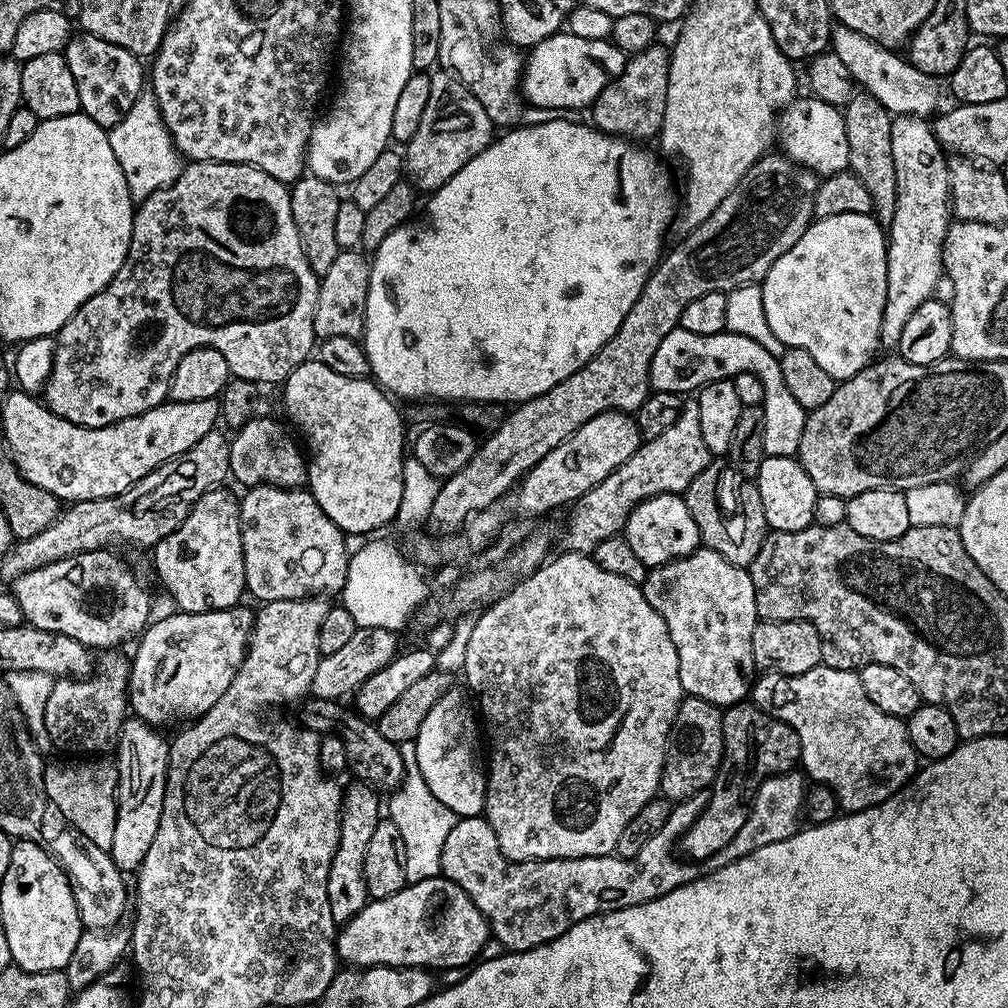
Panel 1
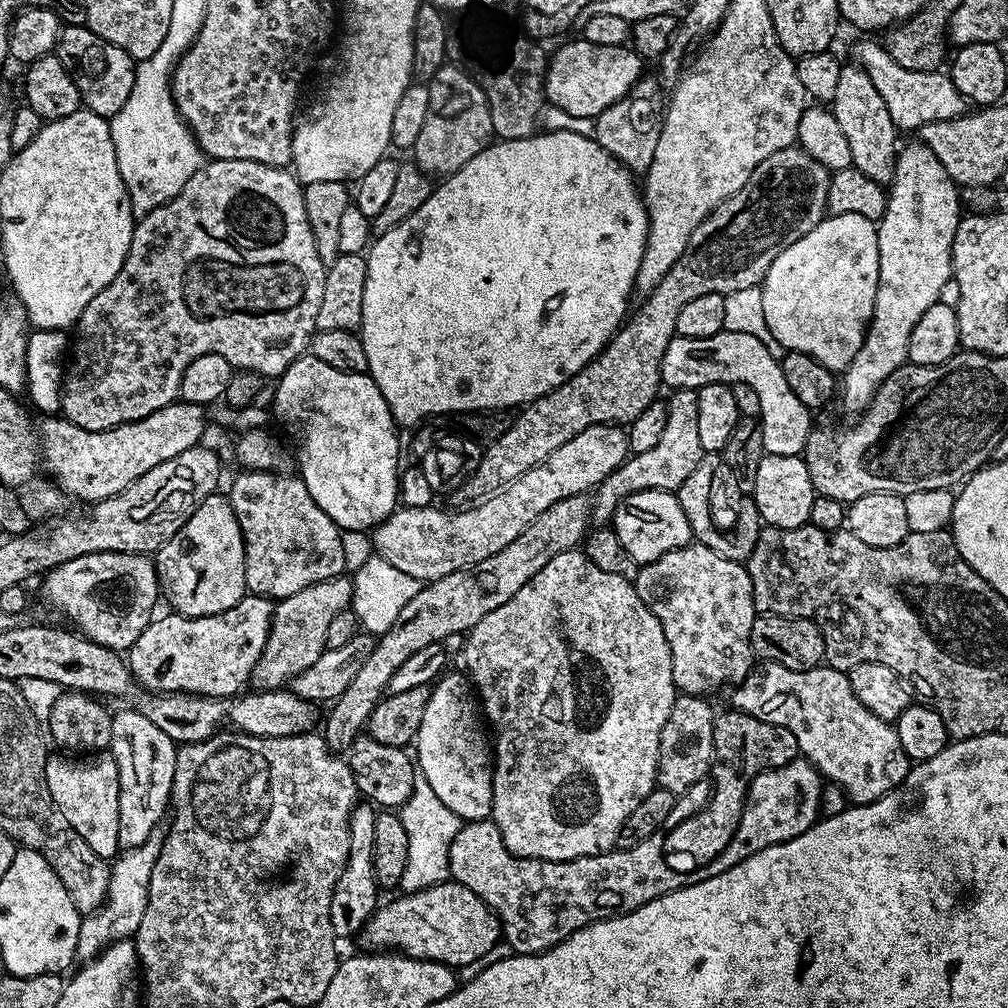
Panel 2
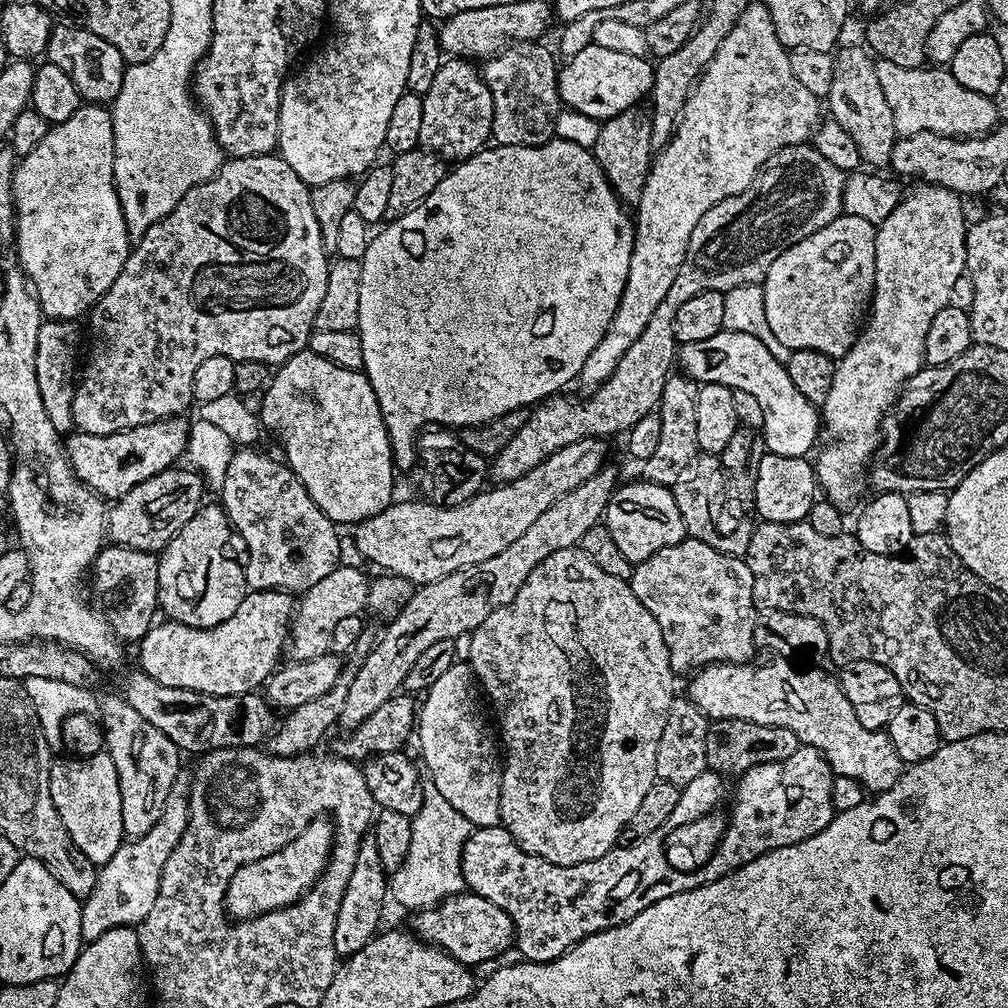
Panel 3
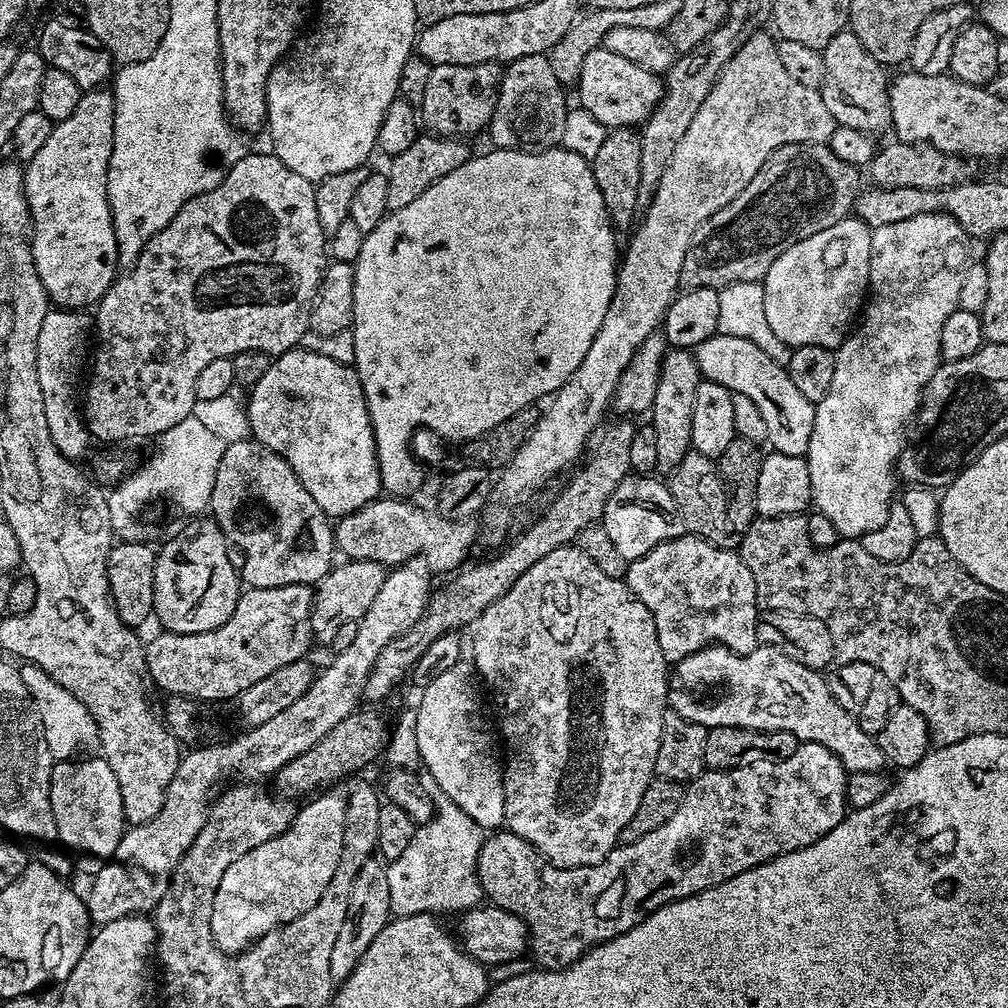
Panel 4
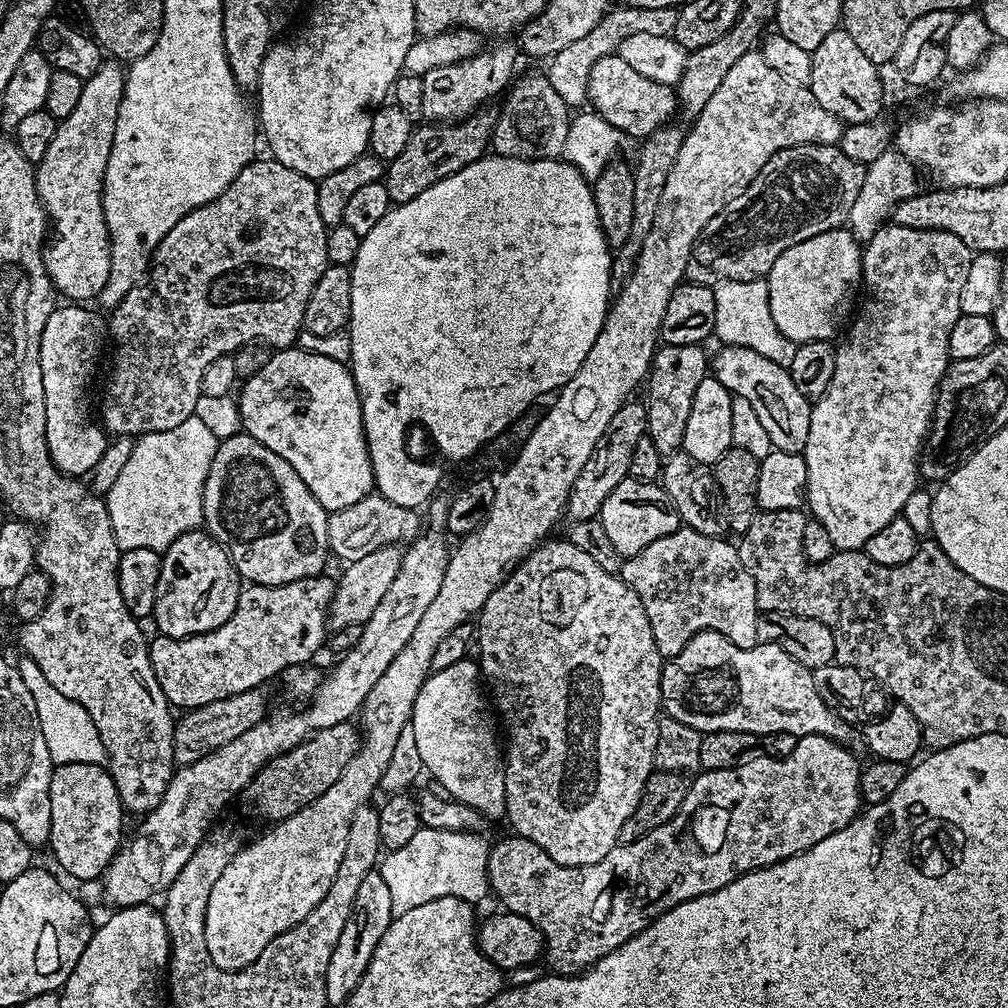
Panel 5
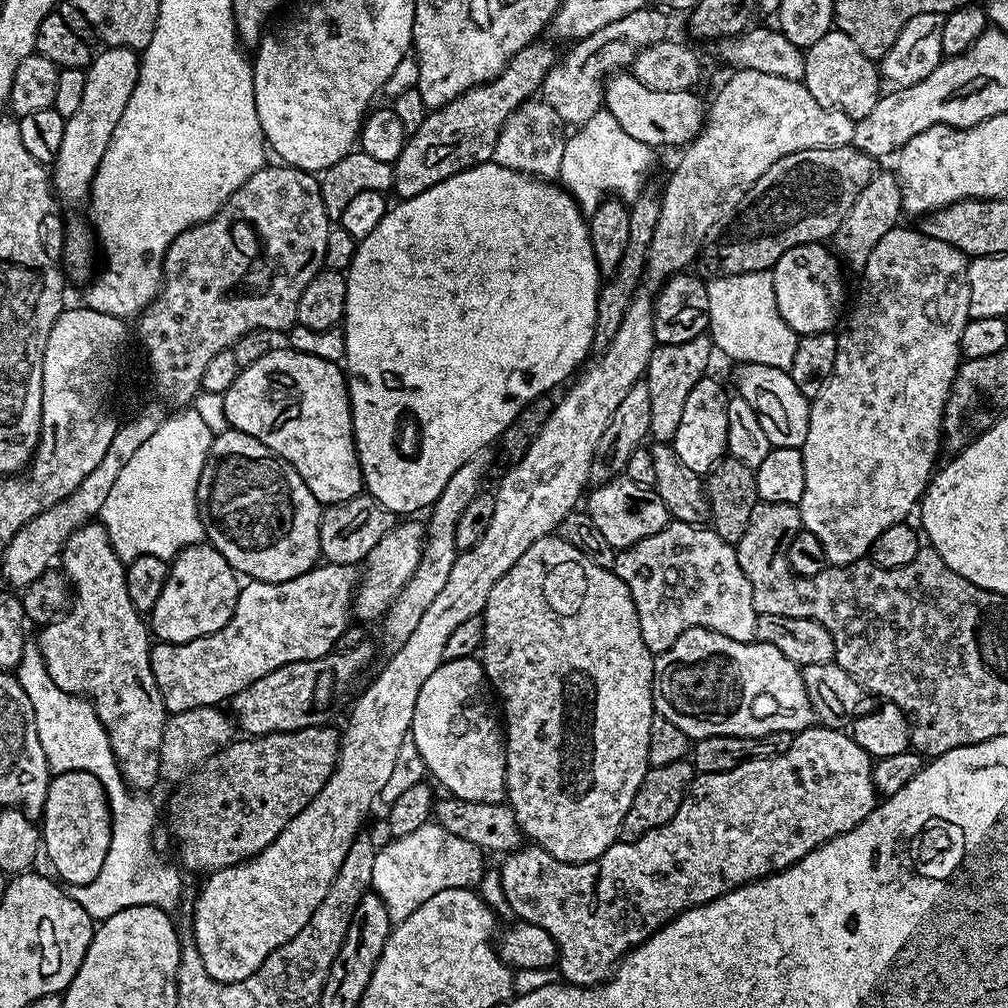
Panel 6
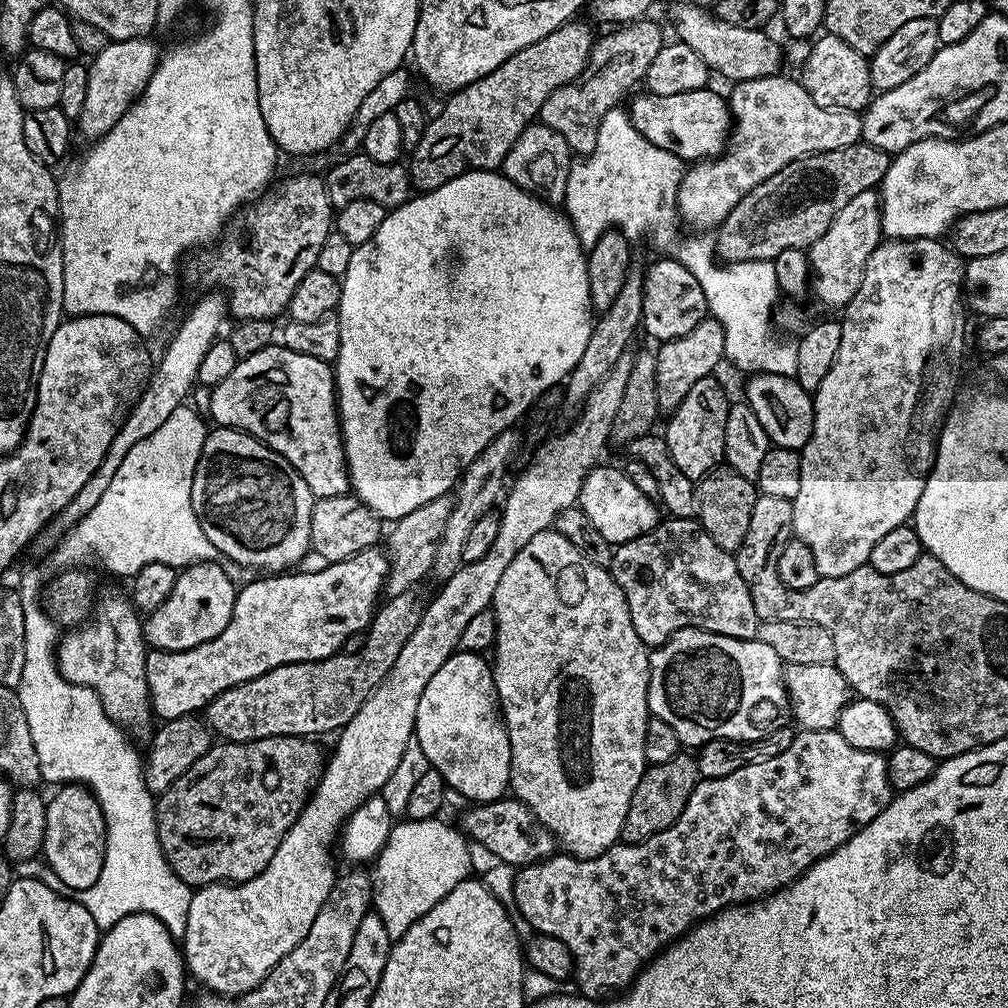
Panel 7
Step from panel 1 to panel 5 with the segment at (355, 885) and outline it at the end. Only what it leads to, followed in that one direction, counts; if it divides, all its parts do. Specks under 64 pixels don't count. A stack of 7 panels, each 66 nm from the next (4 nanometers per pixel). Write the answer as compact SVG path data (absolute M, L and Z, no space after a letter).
M373 870L362 878L358 886L354 906L350 906L350 918L346 918L346 926L338 938L338 946L334 946L334 954L330 954L330 966L326 966L326 998L328 1004L342 1006L354 994L354 986L362 982L362 974L366 974L366 966L370 966L370 958L374 958L374 946L382 942L382 934L393 922L390 890L378 870Z

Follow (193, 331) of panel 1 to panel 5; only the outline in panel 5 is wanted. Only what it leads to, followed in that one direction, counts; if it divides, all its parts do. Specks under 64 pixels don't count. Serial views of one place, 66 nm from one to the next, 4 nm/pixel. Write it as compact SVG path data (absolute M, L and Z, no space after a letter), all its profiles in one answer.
M274 158L260 159L253 159L252 163L244 167L238 174L238 178L234 178L234 182L230 182L230 186L226 186L226 190L218 194L218 198L190 210L180 219L178 226L174 226L174 230L170 230L170 234L166 234L166 238L158 242L146 279L132 288L130 294L111 309L106 320L106 332L110 337L111 347L112 344L116 347L116 353L112 356L112 369L108 372L108 381L104 384L100 412L98 408L99 423L109 437L140 438L146 432L165 432L174 430L174 426L182 426L186 418L195 415L195 407L201 395L202 370L206 370L206 366L210 366L214 358L233 354L245 344L259 342L279 350L293 347L297 343L304 327L306 302L310 302L310 294L318 278L322 278L324 269L329 265L326 254L328 228L322 222L322 214L318 214L317 181L298 174L298 170L290 170L290 166L282 166L282 162Z

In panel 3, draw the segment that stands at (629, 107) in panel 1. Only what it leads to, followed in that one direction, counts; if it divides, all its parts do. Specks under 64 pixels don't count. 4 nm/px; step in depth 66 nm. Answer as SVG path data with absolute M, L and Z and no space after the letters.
M644 106L622 110L622 114L603 121L597 128L600 129L596 132L596 141L590 144L590 151L598 166L602 166L621 204L635 206L642 198L642 186L646 186L646 178L654 159L652 113Z

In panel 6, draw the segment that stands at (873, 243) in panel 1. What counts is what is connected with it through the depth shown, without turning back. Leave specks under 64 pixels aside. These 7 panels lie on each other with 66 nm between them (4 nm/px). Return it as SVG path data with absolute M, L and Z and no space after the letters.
M823 243L794 246L790 250L786 250L786 254L782 254L782 258L778 258L778 262L770 269L774 282L774 298L778 306L778 314L782 314L786 326L790 326L790 330L794 330L799 337L833 331L841 323L842 313L845 311L845 269L842 267L837 253L831 247L828 247L829 249L824 247L828 246Z

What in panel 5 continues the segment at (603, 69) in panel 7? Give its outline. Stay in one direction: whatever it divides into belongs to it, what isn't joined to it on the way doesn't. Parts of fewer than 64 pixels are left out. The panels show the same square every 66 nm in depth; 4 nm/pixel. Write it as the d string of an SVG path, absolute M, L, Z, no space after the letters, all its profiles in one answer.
M631 6L613 7L602 18L602 22L598 22L588 34L583 35L578 42L574 42L571 46L566 46L566 50L558 50L558 54L547 61L546 75L550 86L554 86L555 92L562 98L562 102L566 102L570 106L583 105L588 99L590 70L594 70L594 62L598 62L598 58L613 55L619 49L621 42L630 38L630 34L671 36L676 21L676 13L677 9L675 8L650 10L649 8Z

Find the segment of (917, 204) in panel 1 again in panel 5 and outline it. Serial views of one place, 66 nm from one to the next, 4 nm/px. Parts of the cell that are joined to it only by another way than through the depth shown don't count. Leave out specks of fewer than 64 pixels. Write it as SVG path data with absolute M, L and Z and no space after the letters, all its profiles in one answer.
M888 222L885 223L875 234L874 238L870 238L863 245L864 253L864 275L862 277L863 287L868 288L869 296L865 298L859 305L858 311L855 313L854 319L851 321L850 327L847 329L846 335L839 341L836 348L836 361L834 362L834 378L830 378L830 386L826 386L823 396L819 396L812 404L812 413L810 414L810 434L806 438L806 446L802 453L806 462L806 478L808 479L808 498L806 501L807 511L810 513L811 519L818 521L826 530L826 534L830 538L830 542L834 542L834 546L841 552L859 552L863 549L866 542L870 542L870 538L874 538L874 534L878 534L878 530L882 530L882 526L886 526L886 522L890 522L895 516L903 513L906 506L906 498L910 498L910 494L914 494L918 490L918 461L920 453L924 447L924 439L928 437L928 429L932 426L932 411L936 405L936 388L940 385L940 380L944 376L944 371L949 366L948 359L948 343L950 342L950 330L954 330L954 322L958 322L958 318L962 315L959 308L959 295L962 294L962 286L966 283L966 276L972 269L972 259L974 253L971 248L966 246L966 242L962 242L962 238L954 238L954 234L943 232L942 230L926 230L925 228L907 228L906 226L898 226L897 224Z

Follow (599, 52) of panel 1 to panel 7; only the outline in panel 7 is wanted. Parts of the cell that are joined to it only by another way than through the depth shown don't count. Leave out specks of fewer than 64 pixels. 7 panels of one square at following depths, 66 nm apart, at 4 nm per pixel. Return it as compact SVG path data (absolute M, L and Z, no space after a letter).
M709 86L690 90L686 94L654 94L641 91L641 96L633 95L630 115L632 125L654 146L679 156L685 162L699 162L719 157L723 153L732 131L732 113L727 99L719 96Z

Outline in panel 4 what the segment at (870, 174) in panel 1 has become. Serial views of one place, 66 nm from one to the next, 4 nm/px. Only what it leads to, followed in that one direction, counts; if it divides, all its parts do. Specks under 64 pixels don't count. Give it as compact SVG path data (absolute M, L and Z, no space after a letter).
M851 30L839 32L822 50L824 73L819 86L822 102L826 102L826 110L836 119L841 128L853 128L867 134L877 134L892 123L890 114L890 98L885 65L880 64L858 42Z

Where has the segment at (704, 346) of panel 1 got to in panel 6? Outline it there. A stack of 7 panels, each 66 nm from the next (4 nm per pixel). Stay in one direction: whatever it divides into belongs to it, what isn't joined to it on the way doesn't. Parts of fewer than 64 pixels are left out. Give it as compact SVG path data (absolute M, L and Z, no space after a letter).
M740 364L736 372L735 391L758 414L758 422L762 422L762 430L766 430L766 438L773 448L803 449L808 429L809 397L794 386L794 378L783 368L771 368L761 364Z

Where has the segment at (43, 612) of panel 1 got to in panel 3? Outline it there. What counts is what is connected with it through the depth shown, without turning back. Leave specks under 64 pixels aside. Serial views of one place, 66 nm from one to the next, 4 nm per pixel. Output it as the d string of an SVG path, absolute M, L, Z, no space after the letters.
M117 546L101 548L100 553L96 556L96 561L92 563L90 596L100 615L112 627L112 633L115 634L117 640L138 642L154 627L160 602L158 594L159 565L159 559L151 552Z

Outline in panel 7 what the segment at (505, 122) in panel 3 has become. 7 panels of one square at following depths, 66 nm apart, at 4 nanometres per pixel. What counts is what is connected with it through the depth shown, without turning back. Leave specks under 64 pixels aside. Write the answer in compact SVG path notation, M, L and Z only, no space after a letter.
M533 122L526 130L522 130L518 142L514 142L510 154L506 154L502 175L538 199L560 206L565 203L568 195L568 179L573 163L574 153L566 140L543 122Z

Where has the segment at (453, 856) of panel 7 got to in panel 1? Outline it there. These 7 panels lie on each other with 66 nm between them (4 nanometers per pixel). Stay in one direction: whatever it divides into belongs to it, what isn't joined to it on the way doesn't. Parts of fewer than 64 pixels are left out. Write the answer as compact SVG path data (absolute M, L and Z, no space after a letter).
M415 743L400 745L400 753L404 759L404 780L391 793L392 801L389 804L387 801L386 812L402 834L402 842L406 846L406 878L409 884L413 884L441 875L442 846L458 817L442 806L434 794L430 794L430 786L426 786L422 774L416 768Z

